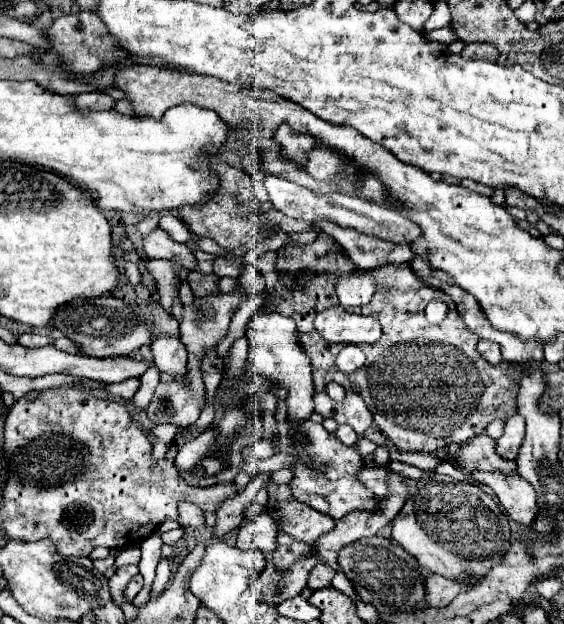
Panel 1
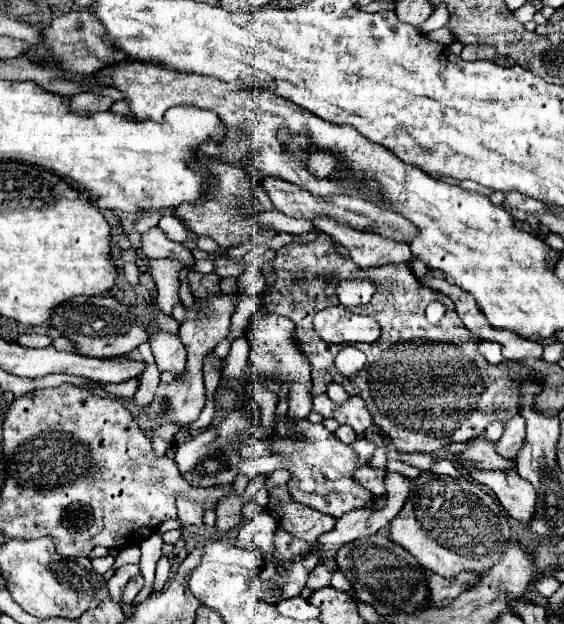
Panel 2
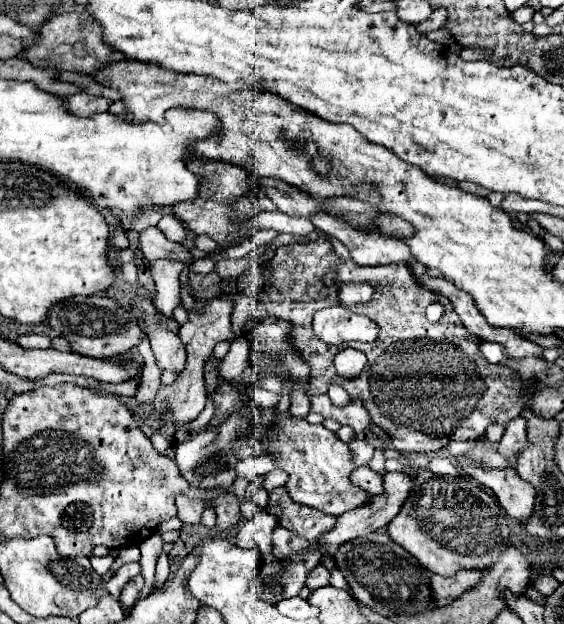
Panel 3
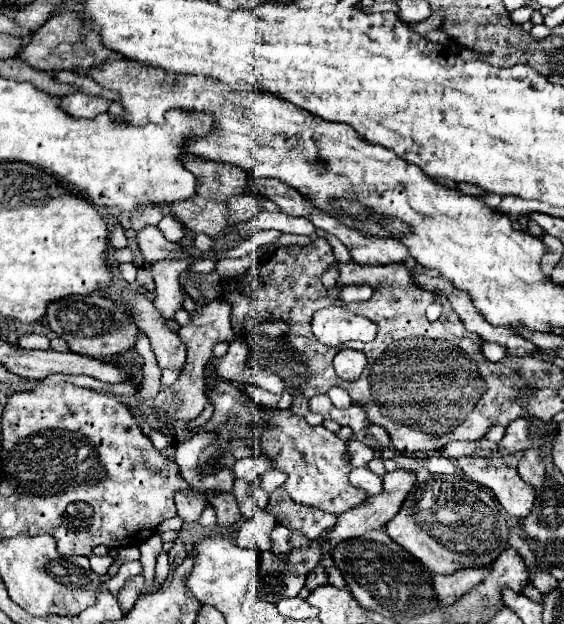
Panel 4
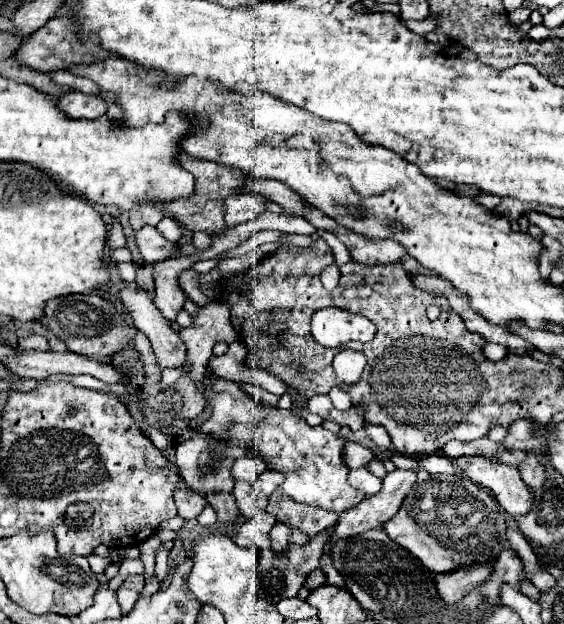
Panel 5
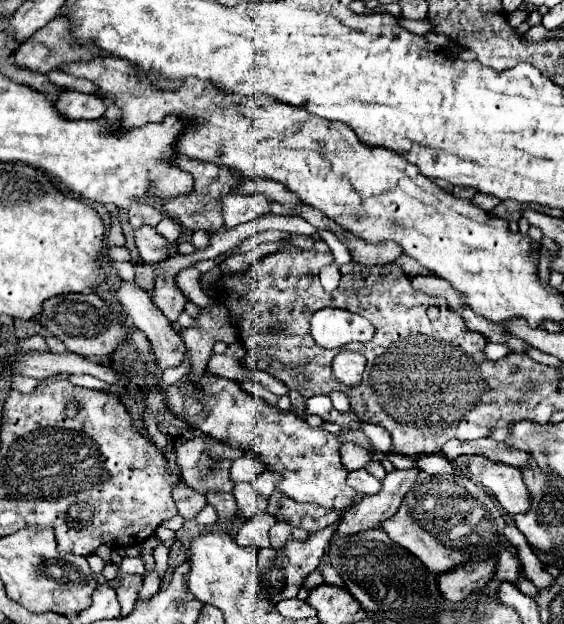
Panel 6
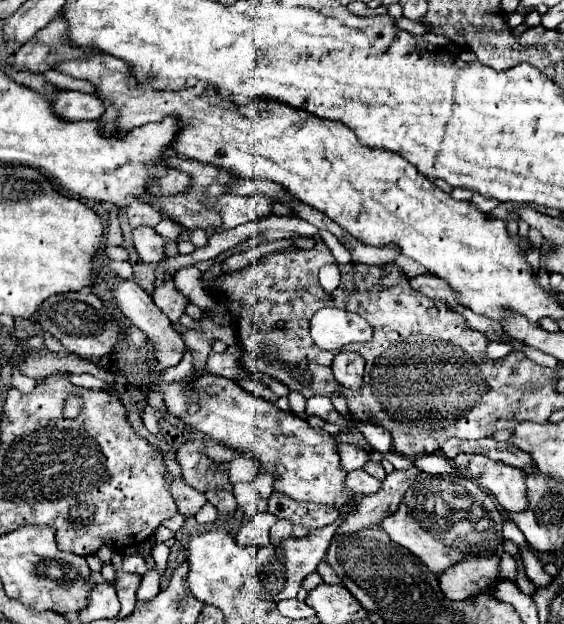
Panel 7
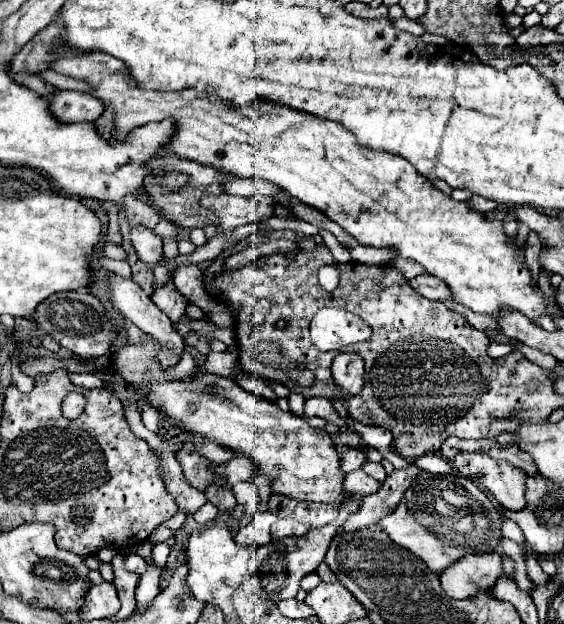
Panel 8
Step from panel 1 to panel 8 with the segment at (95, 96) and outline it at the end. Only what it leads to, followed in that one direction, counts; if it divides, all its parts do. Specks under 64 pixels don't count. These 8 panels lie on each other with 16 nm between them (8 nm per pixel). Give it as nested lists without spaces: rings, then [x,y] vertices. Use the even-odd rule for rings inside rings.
[[[58,90],[50,102],[50,108],[62,122],[92,122],[98,120],[106,106],[90,94]]]

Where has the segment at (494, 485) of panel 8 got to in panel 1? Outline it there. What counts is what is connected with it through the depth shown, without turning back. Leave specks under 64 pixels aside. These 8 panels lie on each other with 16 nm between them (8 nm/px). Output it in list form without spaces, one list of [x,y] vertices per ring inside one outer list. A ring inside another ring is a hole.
[[[474,472],[472,478],[494,490],[500,504],[506,508],[512,520],[516,520],[522,526],[532,526],[538,514],[538,504],[534,488],[524,478],[512,474],[506,480],[504,474],[480,474],[480,472]]]

